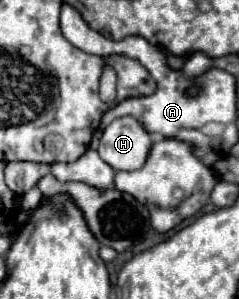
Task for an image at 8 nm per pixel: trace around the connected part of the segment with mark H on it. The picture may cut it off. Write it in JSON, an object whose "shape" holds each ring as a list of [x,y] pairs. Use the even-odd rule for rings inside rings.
{"shape":[[[132,116],[116,118],[102,134],[98,154],[118,170],[136,170],[144,164],[150,150],[150,136]]]}

